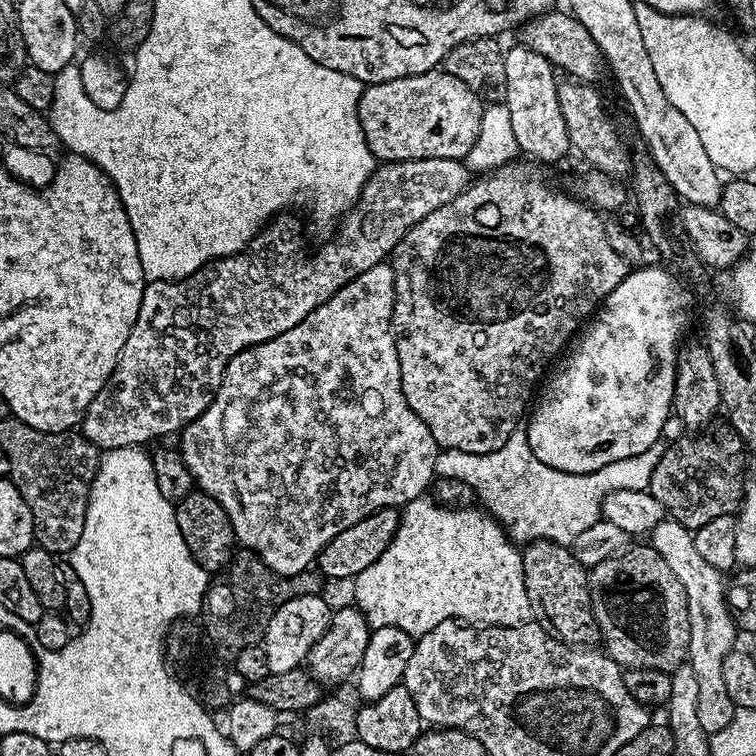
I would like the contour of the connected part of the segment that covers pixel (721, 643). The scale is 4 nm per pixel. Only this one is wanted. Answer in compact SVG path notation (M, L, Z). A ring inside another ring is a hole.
M665 518L650 533L650 546L666 558L666 566L674 570L674 578L682 582L682 590L686 590L688 617L690 618L690 646L687 663L692 664L695 677L698 678L698 722L702 730L709 734L730 726L734 714L738 710L726 690L726 682L722 682L722 664L737 647L738 629L728 613L726 599L726 580L710 562L698 555L692 541L693 533L676 520Z

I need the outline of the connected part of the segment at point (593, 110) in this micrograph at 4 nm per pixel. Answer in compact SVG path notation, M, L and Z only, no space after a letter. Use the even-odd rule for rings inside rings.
M573 80L561 81L557 88L558 102L571 149L578 151L595 171L606 173L613 178L621 177L622 173L625 175L630 166L630 152L629 149L626 150L613 120L608 117L597 89L593 85Z

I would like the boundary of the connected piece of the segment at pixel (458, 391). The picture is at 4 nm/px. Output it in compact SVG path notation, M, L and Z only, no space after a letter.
M509 162L502 165L491 174L477 179L480 180L477 184L476 181L469 183L464 192L455 196L450 202L446 202L446 206L426 214L422 222L418 222L401 238L390 257L396 291L396 301L392 307L392 330L398 350L402 394L406 394L406 402L410 410L414 410L414 414L418 414L422 422L426 422L430 434L441 449L453 448L470 454L497 452L510 438L510 434L514 434L521 427L529 411L530 401L533 399L532 387L536 383L537 385L541 383L545 375L544 367L559 354L560 347L568 339L571 341L577 335L581 325L603 305L606 297L614 290L614 286L618 286L618 282L626 279L630 271L627 262L613 251L606 240L605 221L597 209L585 204L575 195L567 196L566 193L551 188L544 181L539 167L531 163L528 163L529 165L520 163Z

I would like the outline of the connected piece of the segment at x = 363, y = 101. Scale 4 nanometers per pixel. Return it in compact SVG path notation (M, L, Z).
M433 70L418 76L367 85L364 93L360 95L356 109L368 149L377 161L395 162L426 158L463 161L480 133L480 119L485 105L481 97L477 96L474 90L470 90L464 82L458 82L458 78L454 78L446 71Z

